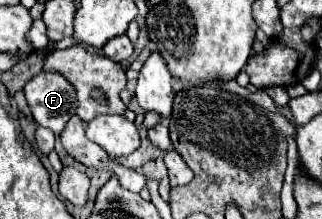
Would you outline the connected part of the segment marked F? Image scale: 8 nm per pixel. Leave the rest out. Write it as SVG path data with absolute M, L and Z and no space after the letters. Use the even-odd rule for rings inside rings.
M41 72L23 88L35 122L61 134L67 118L75 114L75 88L57 72Z

